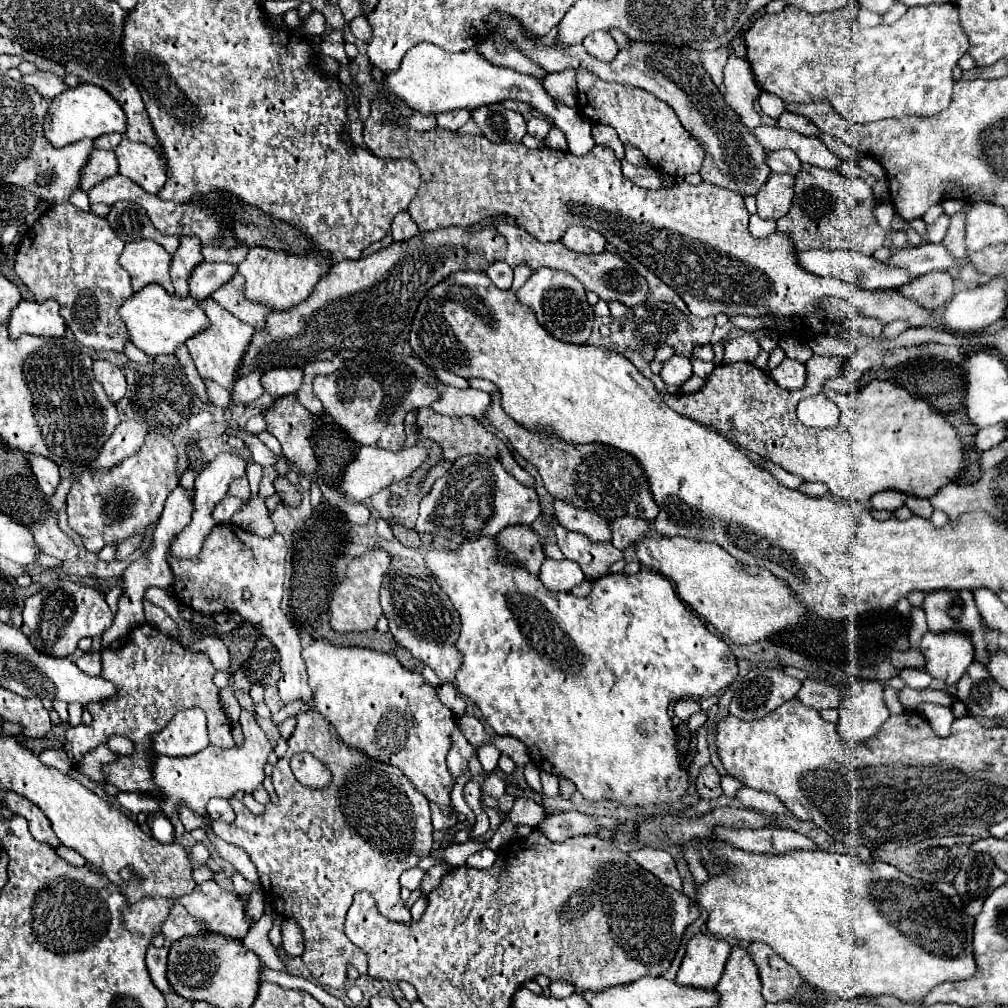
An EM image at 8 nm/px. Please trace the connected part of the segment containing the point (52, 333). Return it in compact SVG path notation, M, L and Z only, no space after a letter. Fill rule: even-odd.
M22 299L8 317L10 339L18 339L24 333L44 335L44 337L62 337L66 325L58 309L60 305L52 299L44 303Z

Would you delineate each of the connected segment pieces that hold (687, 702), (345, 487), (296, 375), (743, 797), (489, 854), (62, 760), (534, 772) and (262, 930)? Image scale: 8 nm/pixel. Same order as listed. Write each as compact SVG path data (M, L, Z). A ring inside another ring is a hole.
M678 699L676 705L674 705L674 713L676 713L682 721L690 719L690 715L694 715L694 713L698 713L698 711L700 711L700 705L698 705L694 699Z
M414 445L410 449L400 449L400 451L386 451L386 449L376 449L376 447L360 447L356 457L348 463L344 477L338 483L338 489L348 495L352 501L362 503L364 499L380 493L388 485L406 479L414 469L418 469L424 461L428 459L428 449L424 445Z
M272 369L262 375L264 391L268 391L272 397L282 397L296 393L302 383L302 369Z
M740 787L736 797L742 801L744 807L748 809L754 809L754 811L760 811L760 813L768 813L768 815L792 815L782 801L778 801L776 795L772 793L764 793L764 791L756 791L756 789L750 789L750 787Z
M482 849L482 851L474 853L472 857L468 857L466 865L474 867L474 869L486 869L486 867L494 865L494 859L496 859L496 853L492 849Z
M48 749L48 751L42 751L38 755L38 759L46 765L46 767L54 767L62 773L70 773L72 771L72 761L70 757L64 753L64 749Z
M528 763L526 767L524 767L524 777L526 777L526 783L534 789L534 791L540 791L540 781L538 781L538 769L532 765L532 763Z
M264 913L252 927L250 927L250 933L242 939L242 943L252 949L266 967L270 969L278 969L278 971L286 971L284 963L280 961L278 957L278 951L272 947L272 943L268 941L268 931L272 927L272 915L270 913Z

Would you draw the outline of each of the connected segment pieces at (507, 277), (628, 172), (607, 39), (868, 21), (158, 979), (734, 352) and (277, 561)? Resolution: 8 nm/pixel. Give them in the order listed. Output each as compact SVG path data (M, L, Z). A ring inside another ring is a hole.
M496 261L486 269L486 275L492 279L492 283L498 289L510 289L512 287L512 269L504 261Z
M622 159L622 173L624 173L624 177L628 177L630 181L634 181L640 187L646 187L646 189L660 189L662 187L660 175L652 167L640 167L638 169L638 167L634 167Z
M606 31L590 33L590 35L584 39L584 47L586 47L586 51L588 51L592 57L596 57L598 61L606 61L606 63L610 63L610 61L616 57L616 53L618 53L616 41L614 41L612 35L606 33Z
M864 7L858 9L858 23L860 23L862 27L874 27L874 25L878 25L880 21L882 21L882 17L880 17L878 13L872 13L872 11L864 9Z
M150 945L148 951L146 951L146 967L150 971L150 977L154 981L154 985L162 991L162 993L168 993L172 991L172 987L168 985L168 979L166 979L166 959L168 959L168 949L166 947L154 947Z
M752 331L742 335L742 337L724 339L722 343L724 343L724 363L736 363L736 361L754 363L754 359L762 351L760 343Z
M234 523L216 525L216 529L204 541L204 549L200 551L198 559L184 559L176 561L176 557L168 557L168 565L174 573L172 593L174 597L188 605L190 609L214 615L220 611L238 611L246 621L260 625L260 633L268 637L274 647L280 651L280 669L282 677L278 681L280 697L284 703L292 699L308 699L310 687L304 669L304 661L300 657L300 637L288 615L282 613L282 583L284 583L284 557L286 557L286 543L282 535L274 535L270 539L256 537ZM248 589L252 599L244 601L242 591Z

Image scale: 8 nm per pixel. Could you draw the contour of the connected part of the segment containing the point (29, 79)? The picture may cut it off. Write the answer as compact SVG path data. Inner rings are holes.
M36 71L32 75L24 75L22 83L34 87L46 99L52 99L52 97L60 95L62 91L66 91L66 85L62 83L62 79L58 79L52 73L44 73L44 71Z

